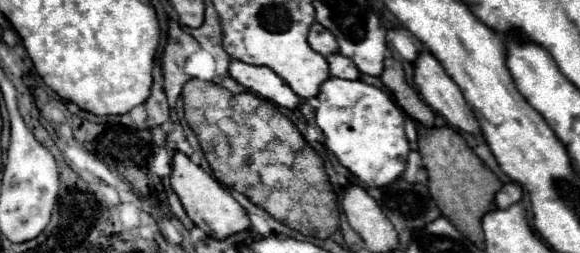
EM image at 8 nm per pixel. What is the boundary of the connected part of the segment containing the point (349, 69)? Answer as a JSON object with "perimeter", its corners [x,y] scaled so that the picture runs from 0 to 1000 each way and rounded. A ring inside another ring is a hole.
{"perimeter":[[[574,209],[564,225],[567,249],[567,281],[574,304],[588,304],[588,312],[619,312],[619,273],[612,265],[612,249],[598,225],[591,225],[588,209]]]}

